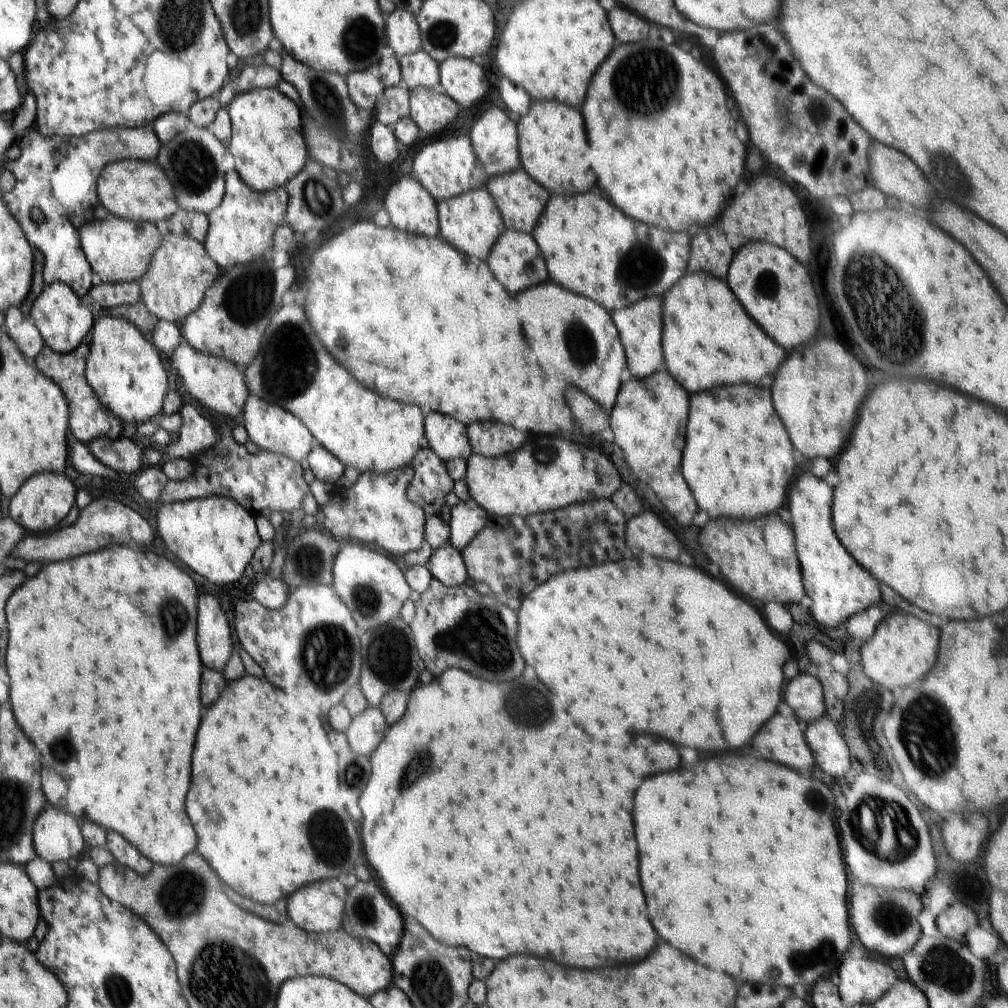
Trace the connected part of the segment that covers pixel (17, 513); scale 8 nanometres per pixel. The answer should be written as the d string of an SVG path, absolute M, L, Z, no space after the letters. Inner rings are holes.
M42 472L40 476L31 476L24 483L22 490L11 497L9 517L23 525L27 534L44 534L48 530L53 530L56 524L60 524L68 516L74 502L76 502L76 488L69 474Z

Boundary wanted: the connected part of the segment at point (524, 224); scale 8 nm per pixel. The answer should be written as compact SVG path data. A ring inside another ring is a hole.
M524 169L509 172L508 174L489 176L485 187L492 195L496 208L500 210L505 228L511 231L531 234L540 218L544 207L551 197L543 186L540 186Z

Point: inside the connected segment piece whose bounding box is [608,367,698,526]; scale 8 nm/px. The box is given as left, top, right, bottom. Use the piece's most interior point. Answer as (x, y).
(649, 419)

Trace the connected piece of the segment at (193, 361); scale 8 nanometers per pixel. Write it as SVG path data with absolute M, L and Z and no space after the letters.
M184 338L180 339L180 344L173 350L170 357L173 368L176 369L178 377L182 380L191 398L212 410L214 417L216 414L221 414L222 417L228 419L236 418L243 411L249 396L248 386L246 386L243 372L236 368L236 364L219 356L198 352Z

